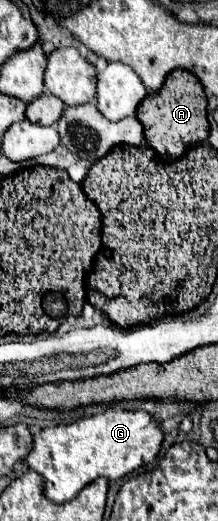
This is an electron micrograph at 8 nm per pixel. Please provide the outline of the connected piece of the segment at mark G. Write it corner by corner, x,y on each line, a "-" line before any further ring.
106,410
80,418
72,424
58,424
34,436
34,450
26,456
30,470
44,476
46,496
54,502
72,500
84,486
104,476
118,480
136,468
152,462
160,452
164,432
160,422
144,410

